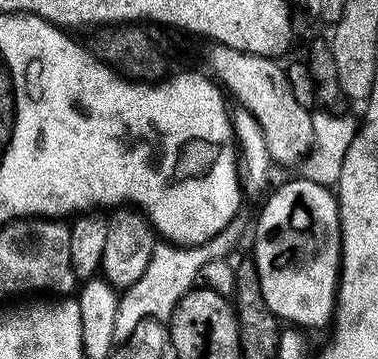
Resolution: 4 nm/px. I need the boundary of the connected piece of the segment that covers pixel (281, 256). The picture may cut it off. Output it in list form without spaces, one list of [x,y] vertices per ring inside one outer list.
[[[296,176],[292,182],[284,184],[280,190],[275,190],[267,198],[267,203],[263,206],[263,211],[259,214],[259,219],[255,222],[255,270],[257,281],[261,284],[261,292],[265,292],[265,304],[280,320],[287,324],[294,324],[299,328],[305,326],[323,326],[332,321],[335,313],[335,291],[339,288],[339,267],[341,265],[341,251],[343,249],[343,237],[339,231],[339,199],[328,187],[317,184],[313,180]]]

